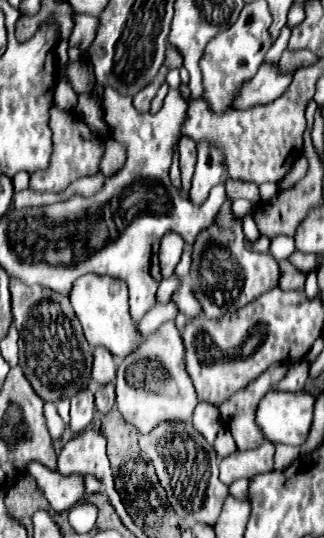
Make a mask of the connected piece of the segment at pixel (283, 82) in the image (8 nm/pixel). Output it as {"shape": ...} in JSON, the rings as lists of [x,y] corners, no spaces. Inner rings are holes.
{"shape":[[[260,67],[258,73],[244,81],[238,95],[232,99],[232,109],[248,109],[256,105],[266,105],[284,93],[292,81],[290,73],[280,75],[278,67]]]}

